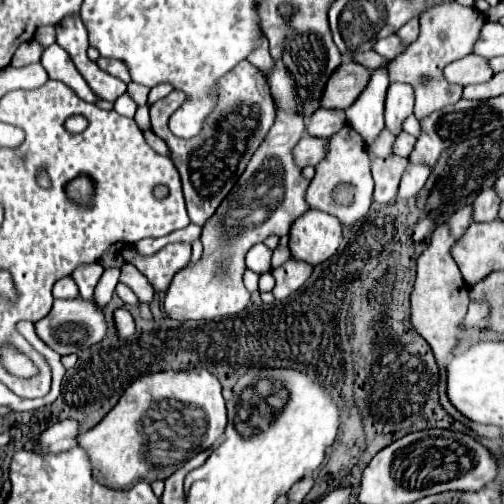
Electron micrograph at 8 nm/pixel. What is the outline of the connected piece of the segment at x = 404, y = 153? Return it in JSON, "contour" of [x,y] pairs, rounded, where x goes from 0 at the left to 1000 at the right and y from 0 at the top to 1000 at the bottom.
{"contour":[[[798,258],[794,266],[786,266],[786,278],[778,286],[778,302],[790,306],[790,310],[798,310],[798,313],[810,313],[813,302],[817,302],[817,294],[821,294],[821,278],[825,278],[821,270],[813,270],[813,266],[806,266]]]}

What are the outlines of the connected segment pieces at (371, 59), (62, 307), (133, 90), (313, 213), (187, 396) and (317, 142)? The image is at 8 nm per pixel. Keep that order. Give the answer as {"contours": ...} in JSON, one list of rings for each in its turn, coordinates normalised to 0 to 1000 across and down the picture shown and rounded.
{"contours":[[[[734,99],[734,103],[718,103],[718,107],[706,107],[702,119],[714,123],[718,131],[734,135],[734,139],[746,135],[750,127],[762,127],[762,123],[766,123],[766,119],[758,119],[758,111],[746,111],[746,103],[738,103],[738,99]]],[[[163,591],[107,595],[103,615],[83,635],[75,635],[67,643],[67,651],[71,651],[75,671],[123,706],[127,702],[147,702],[147,698],[167,694],[167,690],[179,690],[183,683],[198,679],[210,663],[210,639],[206,639],[202,615],[194,615],[183,595],[163,595]]],[[[258,163],[258,167],[254,167],[254,190],[274,206],[274,214],[278,214],[278,210],[290,210],[294,183],[298,183],[298,175],[290,175],[290,171],[282,171],[282,167],[270,167],[270,163]]],[[[615,413],[579,440],[575,500],[587,516],[631,528],[667,500],[675,468],[679,444],[667,429]]],[[[381,730],[381,734],[329,734],[298,746],[282,746],[266,754],[234,802],[175,857],[155,861],[151,877],[163,893],[171,893],[183,917],[183,944],[198,960],[214,968],[262,968],[270,956],[306,956],[329,952],[353,925],[369,913],[389,905],[393,897],[425,885],[448,849],[448,806],[437,778],[437,758],[429,746],[409,738],[409,730]]],[[[599,270],[599,278],[579,298],[579,313],[591,333],[627,329],[643,306],[647,306],[647,274],[627,270]]]]}

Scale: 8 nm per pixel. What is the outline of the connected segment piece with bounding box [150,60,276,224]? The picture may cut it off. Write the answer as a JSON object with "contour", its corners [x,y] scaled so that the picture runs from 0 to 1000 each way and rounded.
{"contour":[[[492,119],[472,123],[452,147],[433,159],[433,206],[409,234],[401,262],[381,278],[353,274],[333,258],[333,234],[345,226],[349,214],[365,206],[365,198],[369,190],[361,183],[337,183],[329,194],[298,210],[298,242],[302,262],[333,286],[337,313],[361,349],[377,437],[385,444],[401,444],[429,421],[433,405],[452,389],[488,325],[524,282],[536,250],[544,246],[548,214],[524,143],[516,143]]]}

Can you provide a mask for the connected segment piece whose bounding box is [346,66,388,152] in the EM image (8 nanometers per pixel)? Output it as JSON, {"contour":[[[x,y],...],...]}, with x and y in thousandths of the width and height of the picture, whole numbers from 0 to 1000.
{"contour":[[[754,131],[738,139],[734,163],[710,190],[710,198],[687,214],[690,246],[706,254],[706,262],[726,278],[726,294],[734,302],[734,286],[762,254],[762,194],[770,175],[770,131]]]}

